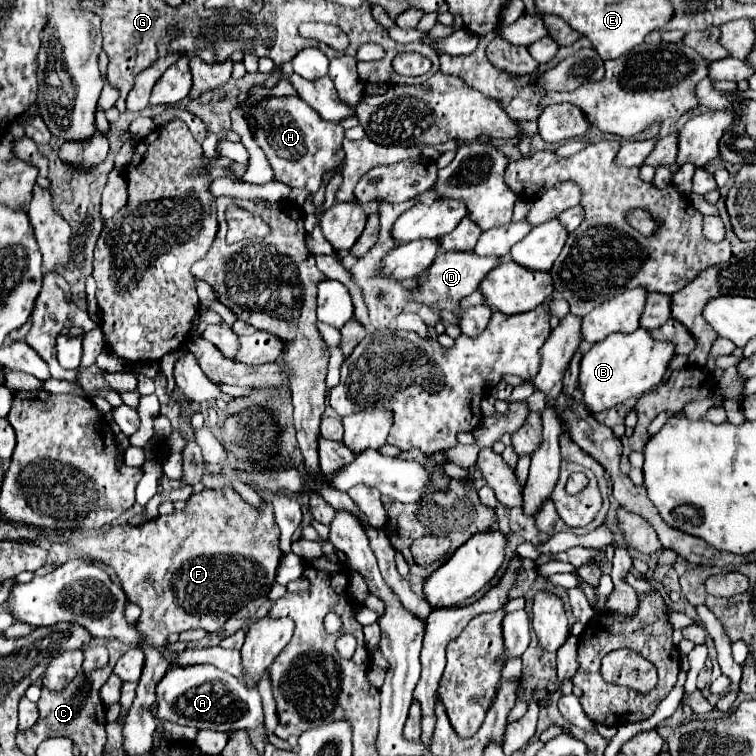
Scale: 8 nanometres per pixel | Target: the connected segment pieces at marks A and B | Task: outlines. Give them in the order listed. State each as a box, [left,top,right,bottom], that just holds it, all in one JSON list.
[[155,666,265,754],[579,328,673,414]]

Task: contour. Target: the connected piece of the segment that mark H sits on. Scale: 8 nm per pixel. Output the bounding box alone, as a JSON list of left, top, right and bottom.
[253,98,343,194]

